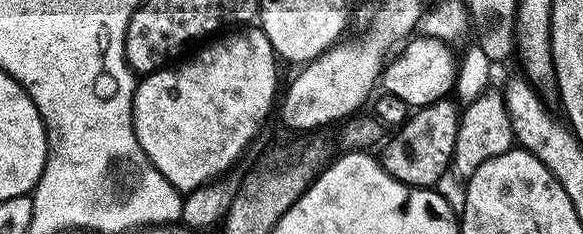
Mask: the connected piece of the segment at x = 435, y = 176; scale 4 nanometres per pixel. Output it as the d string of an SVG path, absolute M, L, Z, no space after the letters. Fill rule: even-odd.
M446 97L418 107L409 118L396 128L393 140L384 144L385 152L379 155L381 168L391 177L409 187L424 187L433 189L450 170L455 149L455 137L459 133L461 111L452 103L452 98Z

